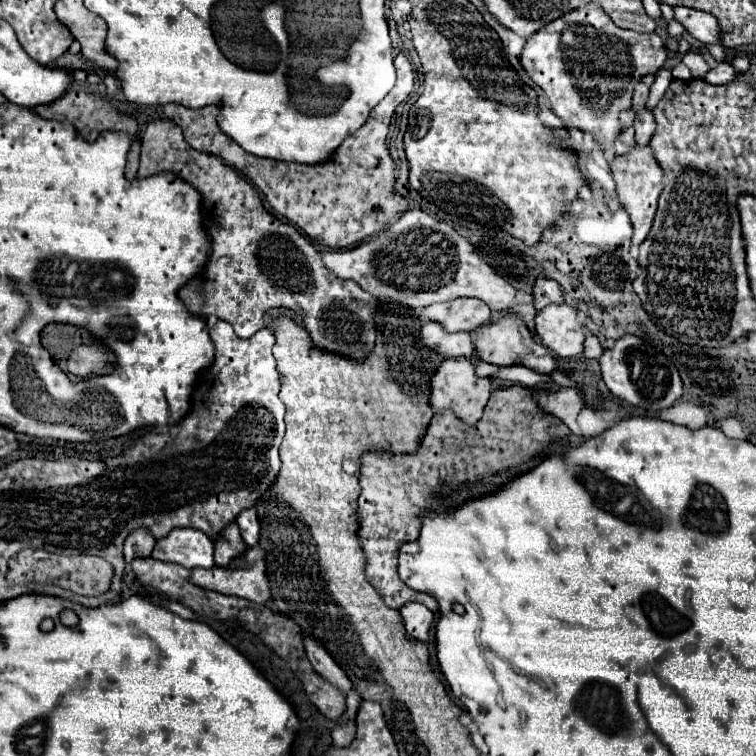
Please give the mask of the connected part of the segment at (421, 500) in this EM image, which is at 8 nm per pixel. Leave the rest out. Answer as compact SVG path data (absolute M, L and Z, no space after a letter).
M510 385L510 387L500 387L500 389L492 391L490 401L484 409L484 415L476 425L466 425L462 419L456 417L456 413L452 409L438 411L432 417L432 421L426 429L426 435L424 435L416 453L390 453L390 451L376 451L376 449L362 453L362 457L360 457L362 493L358 497L358 531L356 531L356 537L358 537L358 543L360 543L364 557L366 557L366 569L364 569L366 579L378 591L382 601L390 609L400 609L402 605L414 601L414 603L422 603L430 611L438 613L438 603L432 595L406 587L396 573L398 547L404 541L416 541L418 539L420 513L424 509L434 507L432 495L438 491L450 491L452 487L462 487L468 481L480 481L482 477L492 475L496 471L516 467L516 465L524 463L526 459L530 459L532 455L540 453L544 449L544 445L548 445L550 441L554 441L558 437L568 437L568 435L570 435L570 429L556 415L544 413L534 403L532 389L522 387L522 385Z

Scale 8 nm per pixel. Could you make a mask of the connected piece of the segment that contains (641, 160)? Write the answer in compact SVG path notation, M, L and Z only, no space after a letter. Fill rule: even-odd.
M634 145L626 155L616 155L610 161L610 169L616 181L616 191L618 191L618 201L626 207L630 221L634 225L634 237L632 243L640 245L650 227L652 227L652 219L656 213L656 205L658 205L658 197L664 189L664 173L662 167L658 165L658 161L654 159L654 153L648 145Z

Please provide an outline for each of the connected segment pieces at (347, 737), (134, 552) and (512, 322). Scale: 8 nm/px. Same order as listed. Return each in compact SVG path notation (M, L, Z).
M350 723L350 725L346 725L346 727L336 725L336 727L334 727L334 731L332 731L334 747L348 747L348 745L354 741L354 733L356 733L354 723Z
M144 527L144 529L134 529L130 533L130 537L126 537L124 541L124 557L126 561L132 561L134 557L148 557L152 553L152 547L154 547L154 537L150 535L150 531Z
M506 315L492 325L484 325L484 329L472 335L472 341L476 343L480 359L494 365L524 365L534 369L536 373L550 373L552 369L556 369L556 361L550 349L536 343L526 323L516 315Z

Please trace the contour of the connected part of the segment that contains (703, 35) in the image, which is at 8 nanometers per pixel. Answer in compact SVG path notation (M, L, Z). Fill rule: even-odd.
M660 4L660 8L666 22L676 17L676 21L680 21L694 39L698 39L702 43L722 45L722 29L714 15L702 13L702 11L690 9L690 7L674 7L674 13L673 8L669 5Z

